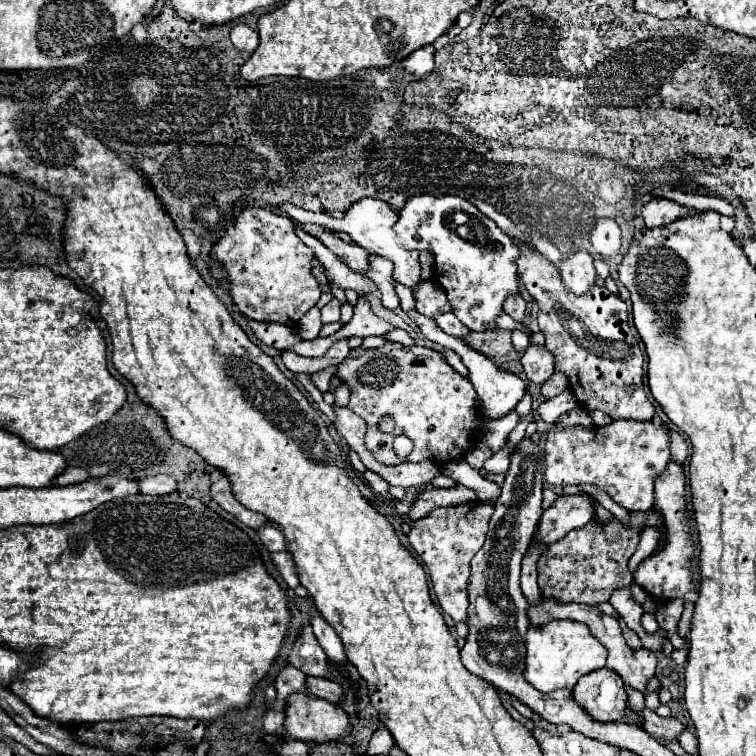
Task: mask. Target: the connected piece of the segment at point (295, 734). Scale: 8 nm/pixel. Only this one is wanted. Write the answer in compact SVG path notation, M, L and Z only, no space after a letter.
M292 693L286 699L284 715L284 733L300 741L332 741L350 731L348 715L342 709L304 693Z

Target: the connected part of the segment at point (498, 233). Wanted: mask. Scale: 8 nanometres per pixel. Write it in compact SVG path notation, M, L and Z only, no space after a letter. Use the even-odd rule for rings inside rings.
M420 193L406 199L406 205L398 211L398 221L394 223L394 233L404 249L430 251L434 255L434 275L436 281L448 293L452 303L452 313L472 331L494 329L494 319L502 313L502 303L508 295L520 293L520 281L514 259L518 257L518 247L512 239L486 215L482 215L470 201L454 195L428 195Z

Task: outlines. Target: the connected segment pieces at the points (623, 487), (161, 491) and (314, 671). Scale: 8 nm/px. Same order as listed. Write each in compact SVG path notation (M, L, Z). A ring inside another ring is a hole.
M618 419L606 427L570 427L562 429L554 425L552 431L546 433L546 481L556 487L564 485L580 485L590 483L606 491L618 505L628 511L648 511L654 505L654 479L658 473L666 469L670 461L670 443L668 443L668 429L664 425L656 425L654 421L640 423L640 421L626 421Z
M170 475L146 477L146 479L140 479L138 485L140 485L140 493L148 493L148 495L170 495L178 491L178 483Z
M306 625L300 633L298 639L288 653L288 663L298 667L304 675L316 675L316 677L328 677L328 663L326 663L326 653L318 645L310 625Z

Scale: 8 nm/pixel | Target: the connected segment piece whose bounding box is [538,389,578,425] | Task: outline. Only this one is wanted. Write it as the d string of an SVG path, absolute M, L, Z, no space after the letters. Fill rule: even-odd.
M566 389L566 391L562 391L560 395L556 395L554 399L548 399L546 403L542 403L542 405L538 407L538 415L540 415L540 419L542 419L544 423L552 425L552 423L556 423L556 419L558 419L560 415L568 413L568 411L574 409L574 407L578 407L578 401L576 401L574 393L572 393L570 389Z

